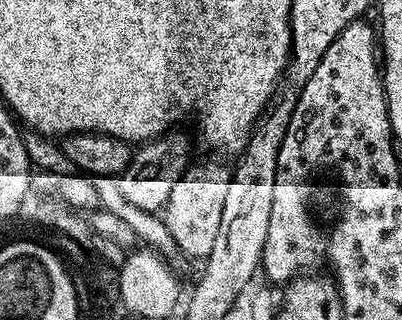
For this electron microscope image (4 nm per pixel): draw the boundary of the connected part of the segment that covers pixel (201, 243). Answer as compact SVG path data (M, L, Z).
M203 161L200 165L192 164L177 179L173 192L161 216L176 240L177 247L188 259L205 259L213 251L217 231L220 230L221 213L224 210L225 195L231 182L231 173L219 161Z

